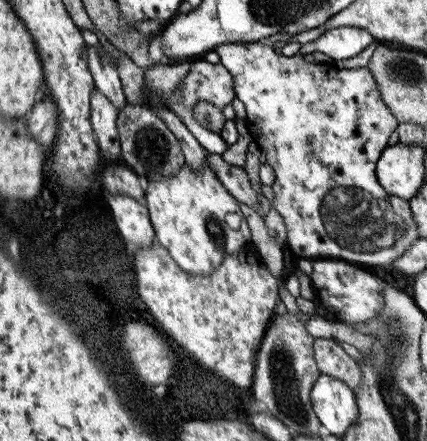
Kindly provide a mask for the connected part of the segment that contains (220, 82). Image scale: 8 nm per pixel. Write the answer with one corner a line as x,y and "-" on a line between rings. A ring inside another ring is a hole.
202,57
191,60
187,77
180,83
182,105
194,113
194,105
208,101
222,110
235,99
234,78
221,64
212,64

